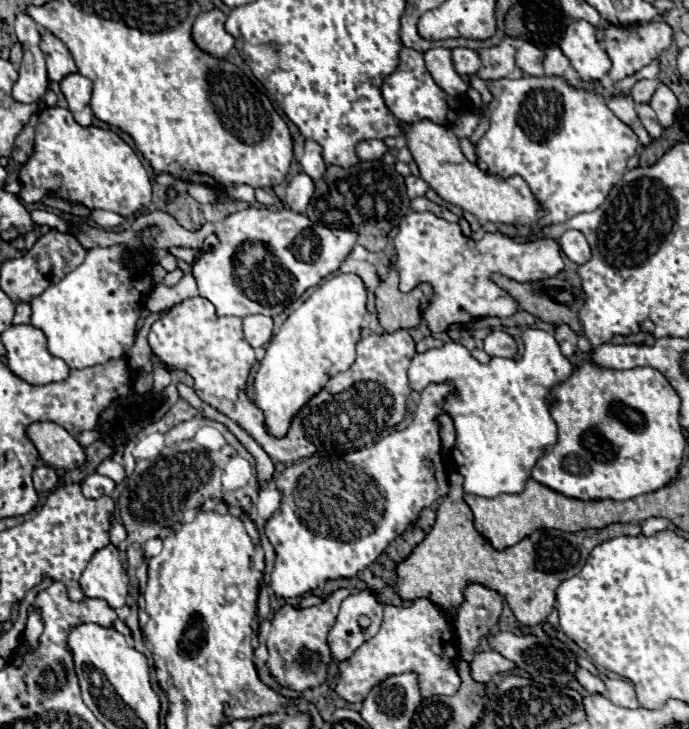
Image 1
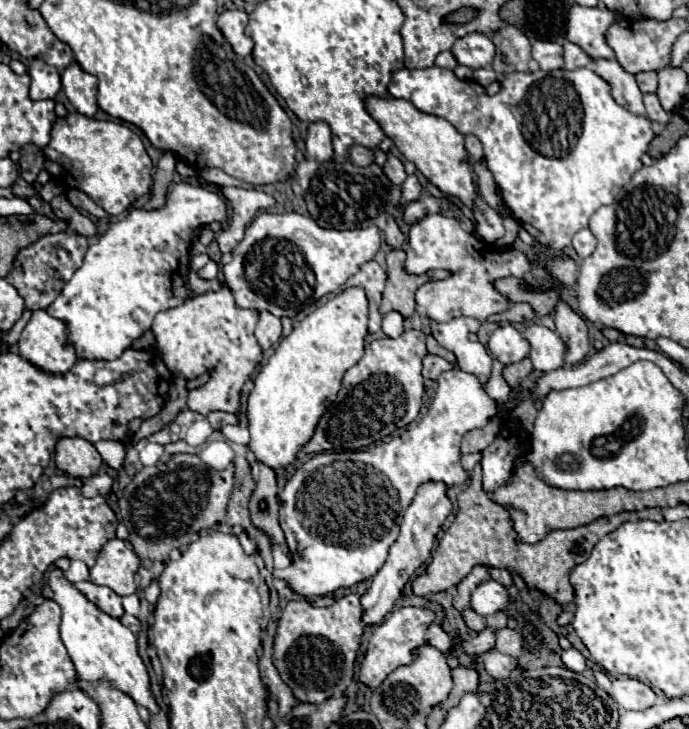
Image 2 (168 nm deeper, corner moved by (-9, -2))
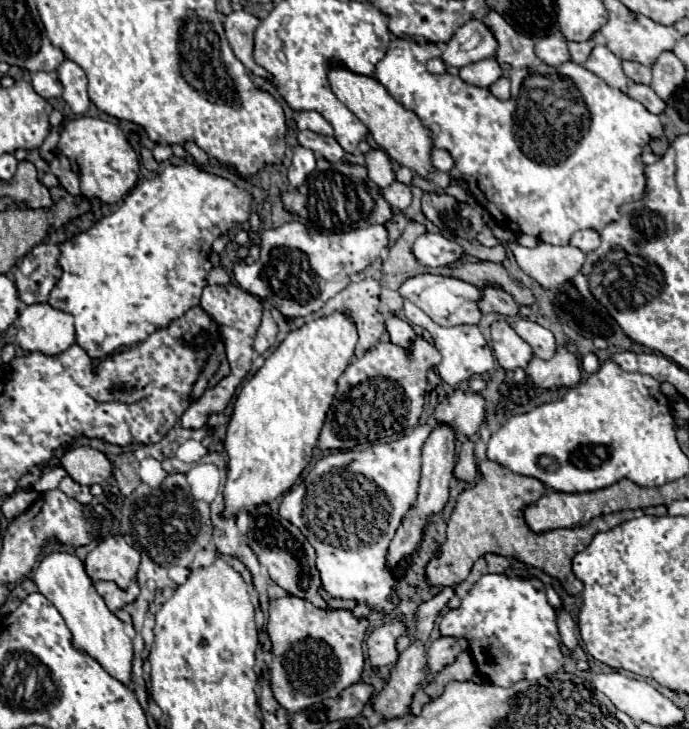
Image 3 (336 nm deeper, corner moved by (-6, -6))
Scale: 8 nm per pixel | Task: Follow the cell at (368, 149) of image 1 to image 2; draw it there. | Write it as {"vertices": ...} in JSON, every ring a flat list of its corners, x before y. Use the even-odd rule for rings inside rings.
{"vertices":[[352,146,350,148,350,160,358,166,370,166,374,162,374,152,372,148,366,148,366,146]]}

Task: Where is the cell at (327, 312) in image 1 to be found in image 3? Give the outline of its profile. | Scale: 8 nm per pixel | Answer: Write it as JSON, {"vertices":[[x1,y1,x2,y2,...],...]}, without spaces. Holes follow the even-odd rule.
{"vertices":[[331,314,327,318,319,318,301,326,299,330,293,330,265,360,257,374,245,382,235,400,225,434,225,452,229,460,227,482,223,490,223,518,237,518,237,514,251,512,259,504,269,504,295,484,295,480,301,476,301,472,313,458,313,448,317,444,325,414,337,390,337,378,351,362,355,344,355,324,345,314]]}

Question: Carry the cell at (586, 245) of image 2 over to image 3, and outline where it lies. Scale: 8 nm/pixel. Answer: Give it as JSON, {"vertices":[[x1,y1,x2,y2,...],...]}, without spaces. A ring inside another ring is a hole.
{"vertices":[[587,228,587,230,579,230,579,232,575,232,575,234,571,236,571,242,569,242,569,244,571,244,571,246,577,246,579,250,583,250,583,252,587,254,587,252,595,250,595,248,599,246,599,242,601,242,599,232]]}

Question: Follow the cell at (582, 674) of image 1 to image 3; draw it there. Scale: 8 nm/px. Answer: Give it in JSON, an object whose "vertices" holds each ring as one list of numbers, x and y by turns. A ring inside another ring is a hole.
{"vertices":[[557,608,557,622,559,622,559,634,563,644,573,650,577,646,577,624,571,618,571,614,565,608]]}

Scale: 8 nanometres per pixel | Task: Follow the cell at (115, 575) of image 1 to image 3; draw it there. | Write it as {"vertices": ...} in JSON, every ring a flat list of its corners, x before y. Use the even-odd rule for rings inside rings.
{"vertices":[[121,534,105,538,85,558,87,574,97,580,113,580,119,588,127,588,135,578,141,562,141,554,125,542]]}

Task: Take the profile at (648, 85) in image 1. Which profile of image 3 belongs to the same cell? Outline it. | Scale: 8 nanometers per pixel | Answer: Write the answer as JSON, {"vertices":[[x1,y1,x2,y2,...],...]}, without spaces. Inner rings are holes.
{"vertices":[[625,60,623,62,623,70,633,82,639,82,639,84,649,84,651,82,651,68,645,66,645,64]]}

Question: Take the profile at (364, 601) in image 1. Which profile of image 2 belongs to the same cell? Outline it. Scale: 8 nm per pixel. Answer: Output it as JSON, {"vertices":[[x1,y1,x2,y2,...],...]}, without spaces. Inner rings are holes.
{"vertices":[[426,482,426,486,418,488,414,502,406,508,404,520,400,524,398,540,392,544,384,566,378,570,378,574,374,576,368,590,360,596,364,626,380,624,384,620,384,616,394,608,394,602,400,596,402,586,408,582,408,578,414,574,414,570,430,556,436,532,440,530,440,524,446,520,450,510,452,510,452,504,446,496,446,486,442,482]]}

